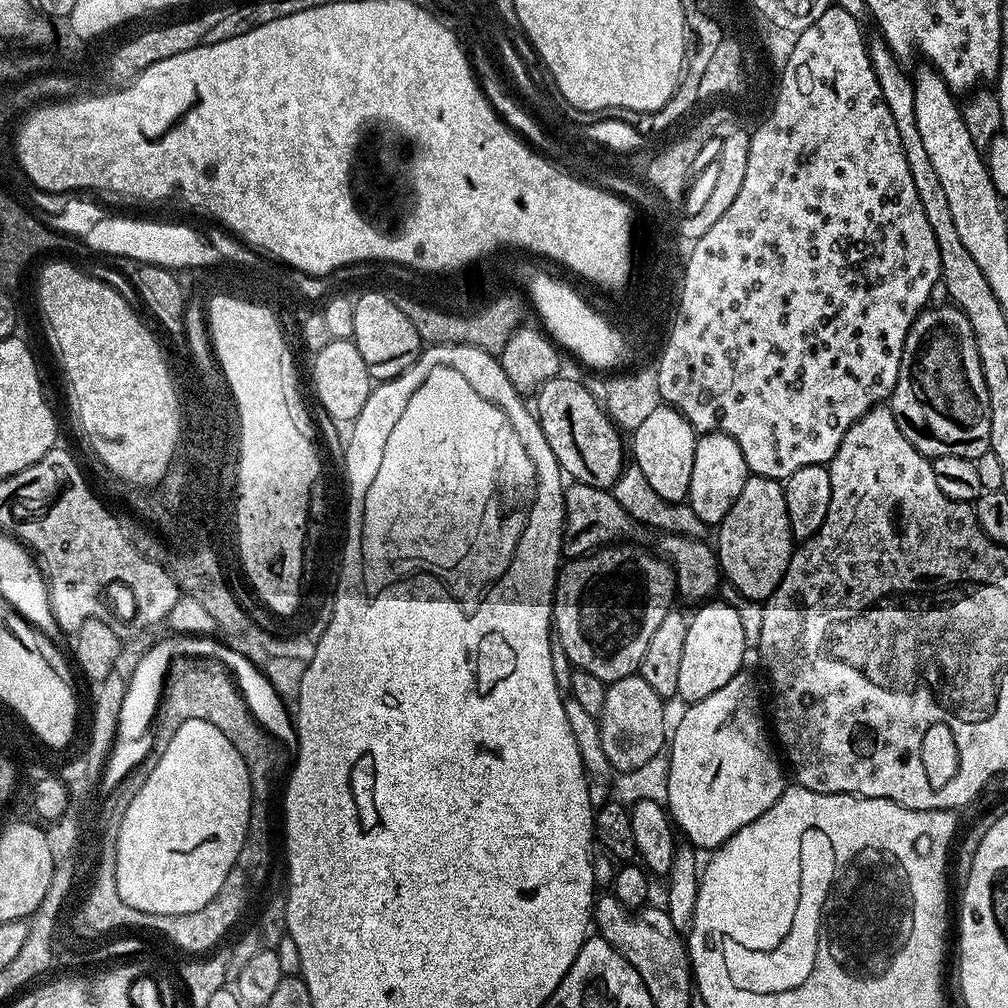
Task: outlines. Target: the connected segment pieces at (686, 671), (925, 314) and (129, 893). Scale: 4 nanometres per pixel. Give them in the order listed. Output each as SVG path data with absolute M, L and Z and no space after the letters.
M716 599L701 603L697 607L700 609L688 616L676 691L676 696L684 699L685 705L697 704L702 702L702 698L710 698L710 694L714 694L714 690L722 690L730 678L741 675L744 651L750 648L750 642L742 630L742 618L738 618L738 610L734 610L734 606L723 599Z
M925 307L916 317L906 334L906 346L902 346L902 366L898 366L898 382L890 397L894 422L898 422L898 430L910 438L910 442L923 456L957 456L976 461L982 454L989 452L992 443L990 394L986 390L986 378L982 374L974 330L970 330L970 318L966 318L960 308L932 307Z
M190 718L190 722L182 722L174 734L174 738L170 738L170 746L167 746L162 758L156 763L154 770L150 772L150 776L138 790L138 794L134 796L134 800L125 808L124 817L118 830L117 844L117 886L122 901L126 902L128 906L134 906L135 909L152 915L189 914L202 910L202 906L206 906L218 894L218 890L226 881L230 870L237 867L240 851L244 849L244 843L248 837L252 802L252 776L248 772L242 754L238 754L234 742L230 742L230 738L226 738L226 734L222 734L222 730L209 720Z

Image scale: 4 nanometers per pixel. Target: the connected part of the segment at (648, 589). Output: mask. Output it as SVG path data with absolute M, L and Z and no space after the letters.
M617 542L587 556L569 559L559 569L556 594L552 597L554 636L562 644L573 669L594 674L594 678L605 682L639 673L650 637L673 607L672 596L677 595L676 574L667 559L628 543Z

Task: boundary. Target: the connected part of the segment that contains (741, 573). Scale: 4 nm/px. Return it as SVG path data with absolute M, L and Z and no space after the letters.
M749 475L734 506L730 506L724 521L718 526L718 532L720 537L714 540L714 548L723 579L748 600L767 600L774 594L778 582L782 582L794 551L783 483Z

